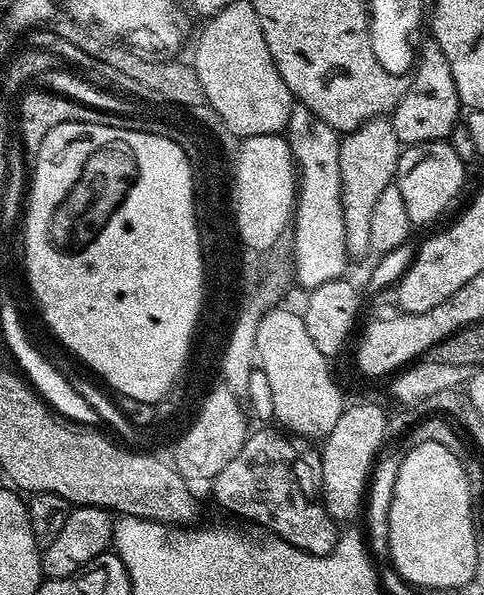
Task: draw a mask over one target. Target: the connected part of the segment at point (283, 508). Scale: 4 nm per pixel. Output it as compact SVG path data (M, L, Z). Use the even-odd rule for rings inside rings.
M257 429L261 431L249 433L246 437L245 444L239 453L223 469L219 470L217 476L211 480L211 487L213 487L213 495L217 498L217 503L221 507L226 507L233 515L242 515L245 519L258 519L260 526L264 530L277 535L283 541L287 541L295 549L307 552L308 555L330 555L337 547L337 540L339 538L339 527L333 518L327 513L325 508L325 499L321 496L321 453L315 446L308 447L308 442L302 441L297 437L290 437L284 430L276 429L277 431L265 431L269 429Z

